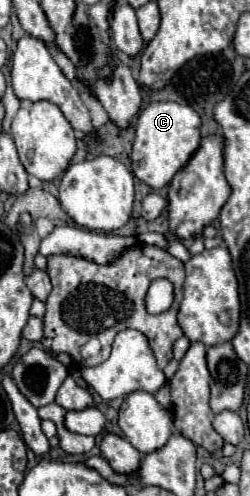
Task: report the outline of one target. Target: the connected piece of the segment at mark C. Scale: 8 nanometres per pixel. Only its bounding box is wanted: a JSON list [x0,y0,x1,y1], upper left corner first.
[132,102,200,188]

